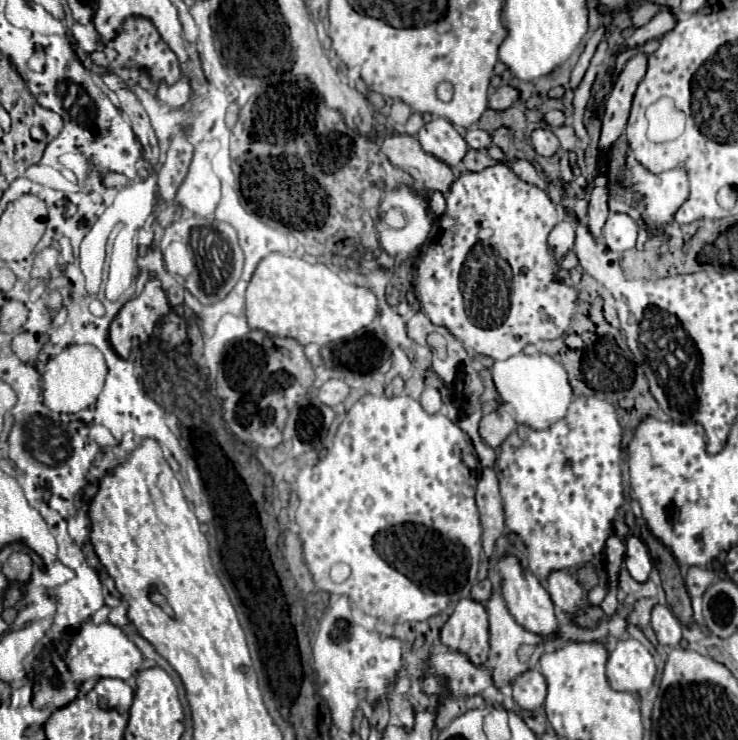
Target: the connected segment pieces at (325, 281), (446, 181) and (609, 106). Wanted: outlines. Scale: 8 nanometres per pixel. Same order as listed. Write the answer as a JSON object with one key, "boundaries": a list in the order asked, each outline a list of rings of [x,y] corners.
{"boundaries":[[[[283,253],[267,255],[247,287],[247,321],[273,337],[289,337],[301,345],[327,345],[371,325],[381,315],[371,289],[343,281],[323,263],[307,263]]],[[[383,135],[381,153],[385,153],[393,165],[407,171],[427,191],[441,191],[447,195],[457,179],[447,163],[425,153],[411,135]]],[[[637,53],[635,57],[631,57],[627,61],[617,83],[613,85],[613,89],[605,101],[603,127],[601,127],[601,139],[599,139],[601,151],[609,151],[613,141],[625,129],[625,123],[627,123],[629,111],[631,111],[631,101],[633,101],[639,81],[645,75],[645,67],[647,67],[647,57]]]]}

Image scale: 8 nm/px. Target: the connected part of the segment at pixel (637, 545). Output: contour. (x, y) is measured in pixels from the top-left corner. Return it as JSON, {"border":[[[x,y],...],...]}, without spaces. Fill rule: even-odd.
{"border":[[[637,535],[627,537],[627,543],[625,545],[627,545],[625,563],[627,563],[627,569],[629,569],[631,577],[635,581],[639,581],[639,583],[645,583],[649,579],[651,569],[653,569],[653,563],[651,563],[651,555],[649,555],[647,545]]]}

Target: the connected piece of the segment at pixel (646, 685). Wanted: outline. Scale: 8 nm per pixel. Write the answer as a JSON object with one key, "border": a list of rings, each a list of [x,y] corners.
{"border":[[[625,639],[609,651],[607,679],[615,691],[643,693],[649,691],[655,679],[657,667],[653,655],[637,641]]]}

